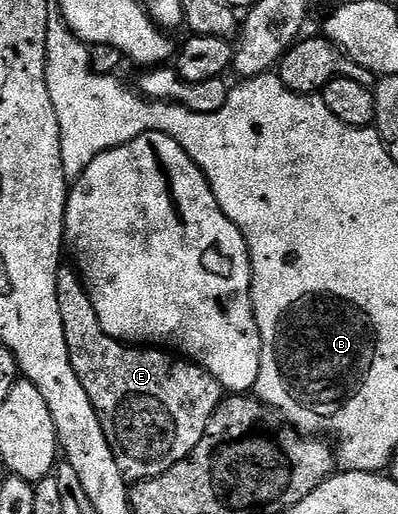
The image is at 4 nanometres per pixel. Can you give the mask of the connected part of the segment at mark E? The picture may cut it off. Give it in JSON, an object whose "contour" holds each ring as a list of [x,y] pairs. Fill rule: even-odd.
{"contour":[[[60,267],[57,274],[57,306],[61,310],[71,365],[77,378],[81,378],[81,386],[85,386],[85,394],[89,394],[89,402],[93,402],[93,410],[97,410],[105,438],[109,438],[113,458],[123,477],[129,482],[148,480],[177,466],[177,462],[184,460],[197,442],[201,442],[217,406],[225,399],[224,388],[194,360],[167,350],[126,345],[105,334],[97,322],[87,289],[74,267]]]}

